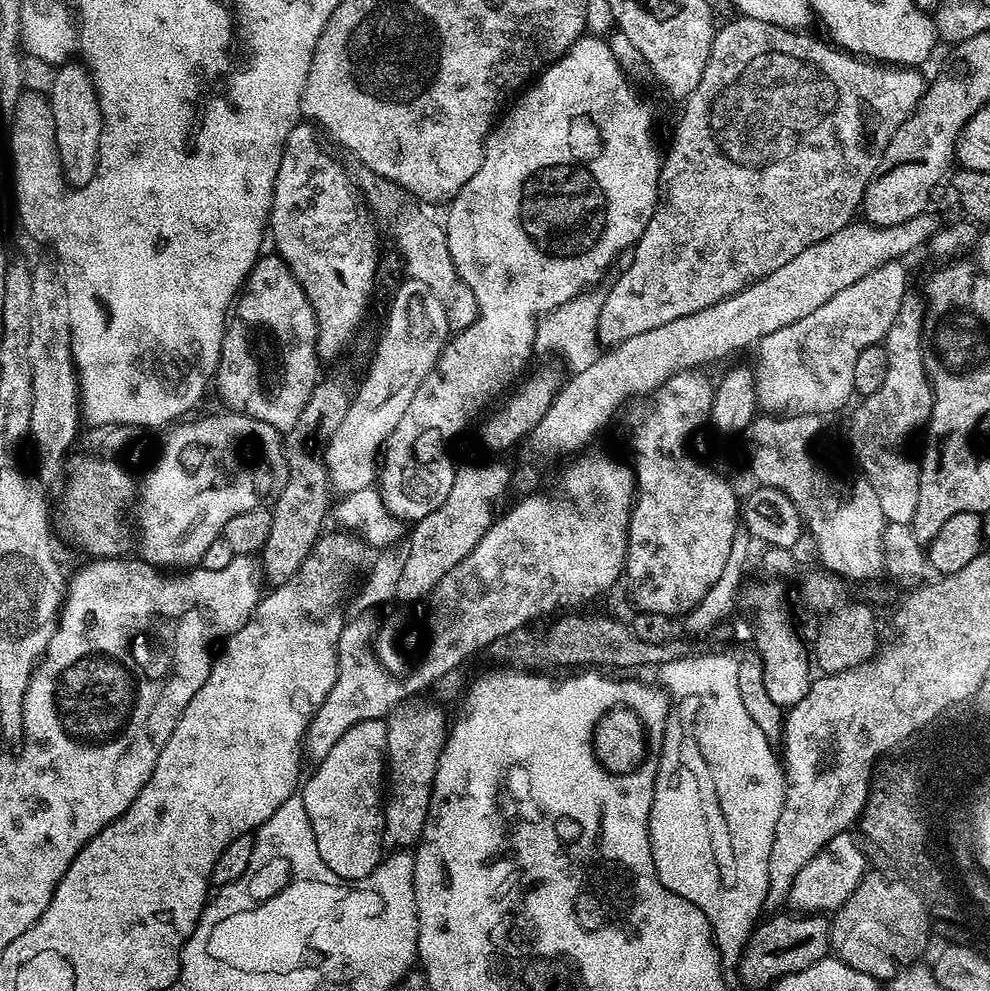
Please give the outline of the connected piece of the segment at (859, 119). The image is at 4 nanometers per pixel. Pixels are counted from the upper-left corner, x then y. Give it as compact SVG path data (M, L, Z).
M740 16L735 18L728 25L721 27L717 31L716 36L712 39L710 46L710 58L706 62L706 70L702 74L702 78L698 82L698 86L694 86L694 90L683 101L684 113L680 116L680 125L676 128L676 133L672 136L672 146L666 155L663 157L660 165L660 195L654 214L650 218L650 222L646 226L646 230L636 241L631 249L630 257L632 256L632 265L617 278L612 284L612 289L600 300L600 313L598 314L597 338L599 343L604 346L613 346L625 342L628 338L633 338L634 335L644 334L648 330L657 329L658 326L664 326L668 322L672 322L678 318L685 318L687 315L697 314L700 310L714 306L715 303L722 302L724 299L730 298L732 295L738 294L746 287L750 287L756 280L762 279L772 271L783 266L790 259L795 258L806 250L807 247L814 246L815 243L822 242L823 239L830 237L838 230L842 230L854 220L854 217L861 211L864 202L864 191L870 182L870 178L876 173L876 168L880 165L882 154L886 150L886 146L890 142L890 138L898 130L898 126L902 126L902 122L906 122L906 118L914 111L921 95L926 87L925 81L920 81L920 76L915 67L912 66L897 66L887 62L877 62L871 58L858 56L850 52L845 52L843 48L833 46L827 39L819 40L816 36L811 36L811 31L797 30L795 28L783 28L780 25L774 25L770 22L760 22L758 18L750 18L749 16Z

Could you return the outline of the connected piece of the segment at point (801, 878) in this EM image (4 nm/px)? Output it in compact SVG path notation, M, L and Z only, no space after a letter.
M847 831L830 838L827 846L818 854L814 854L814 858L810 858L810 862L806 862L806 866L802 866L802 870L798 870L798 874L795 875L794 882L790 886L790 894L787 899L789 905L793 904L796 907L793 909L797 913L835 913L836 909L847 902L850 894L854 894L854 890L858 890L870 865L868 865L867 858L864 857L863 850L860 849L859 842L861 843L861 841L852 835L851 831Z

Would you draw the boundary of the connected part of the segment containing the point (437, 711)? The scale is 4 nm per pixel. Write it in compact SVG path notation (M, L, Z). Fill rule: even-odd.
M424 698L401 703L387 717L386 780L390 787L387 789L384 804L384 827L387 835L391 839L393 836L400 846L415 845L426 826L434 774L438 770L438 758L444 749L450 727L449 717L444 717L445 709L439 703L420 699Z

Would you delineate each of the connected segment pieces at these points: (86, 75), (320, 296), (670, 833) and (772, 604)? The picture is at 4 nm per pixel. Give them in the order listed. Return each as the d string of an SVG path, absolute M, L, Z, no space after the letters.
M65 63L55 69L56 77L52 80L52 89L47 89L48 105L54 114L54 134L58 142L58 167L64 171L73 189L84 188L98 162L98 142L100 131L104 129L102 114L96 97L96 84L92 74L83 63Z
M298 122L294 130L290 130L274 182L267 231L271 243L272 240L276 243L275 255L281 256L286 262L314 310L316 349L321 361L328 362L343 354L344 347L355 338L356 327L363 322L368 312L368 299L376 284L376 263L380 256L376 253L376 232L372 229L369 209L353 177L330 153L324 152L319 135L321 133L308 122Z
M708 652L705 656L691 654L678 658L659 669L659 683L668 693L671 704L668 710L668 721L664 724L664 741L660 751L660 765L654 782L654 798L650 806L650 818L648 819L648 833L650 834L650 850L654 854L654 870L666 886L674 894L686 898L706 918L712 927L712 937L716 940L716 948L720 951L721 961L725 965L735 965L740 959L741 951L752 935L758 921L760 912L765 911L764 899L768 893L768 863L770 862L770 846L774 846L774 826L778 826L778 814L782 814L784 805L784 765L781 757L772 750L773 743L768 741L766 734L754 718L750 718L749 711L742 703L742 693L738 690L738 659L735 655L723 656L720 652Z
M760 588L752 596L752 604L756 607L756 622L754 621L755 651L759 652L764 663L766 678L766 694L774 698L779 708L793 708L802 698L806 698L806 690L810 683L808 664L810 668L810 652L800 641L794 625L788 621L784 608L780 605L780 592L776 588Z

